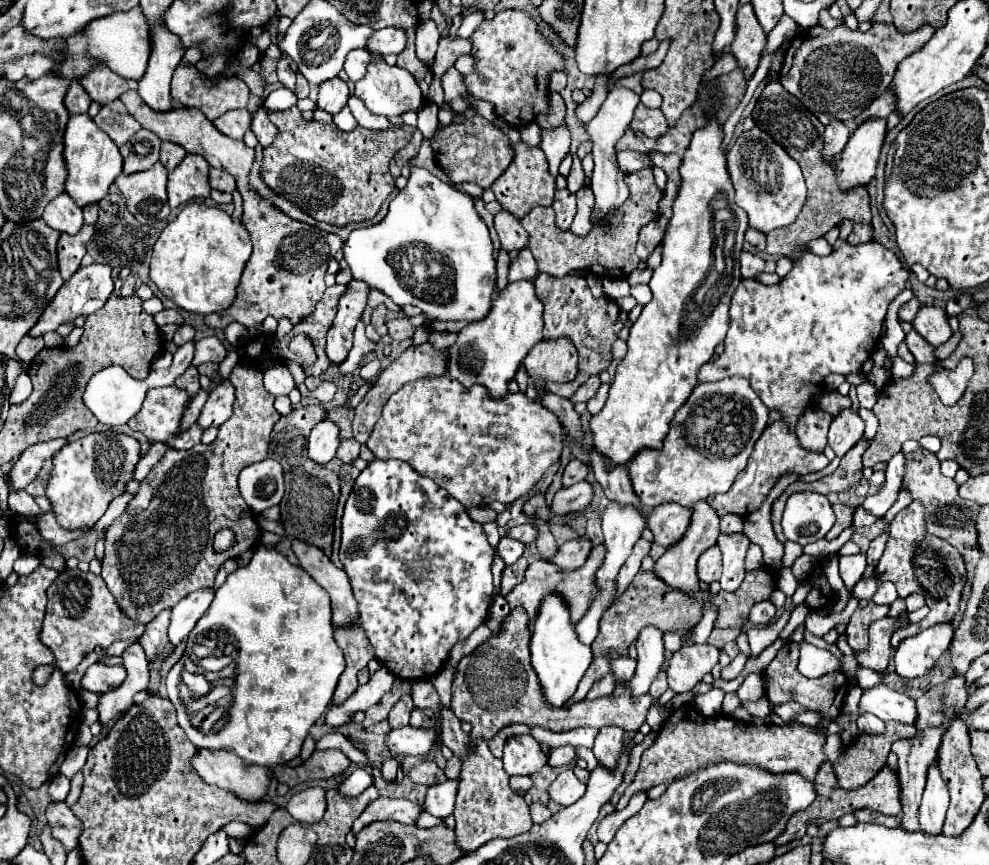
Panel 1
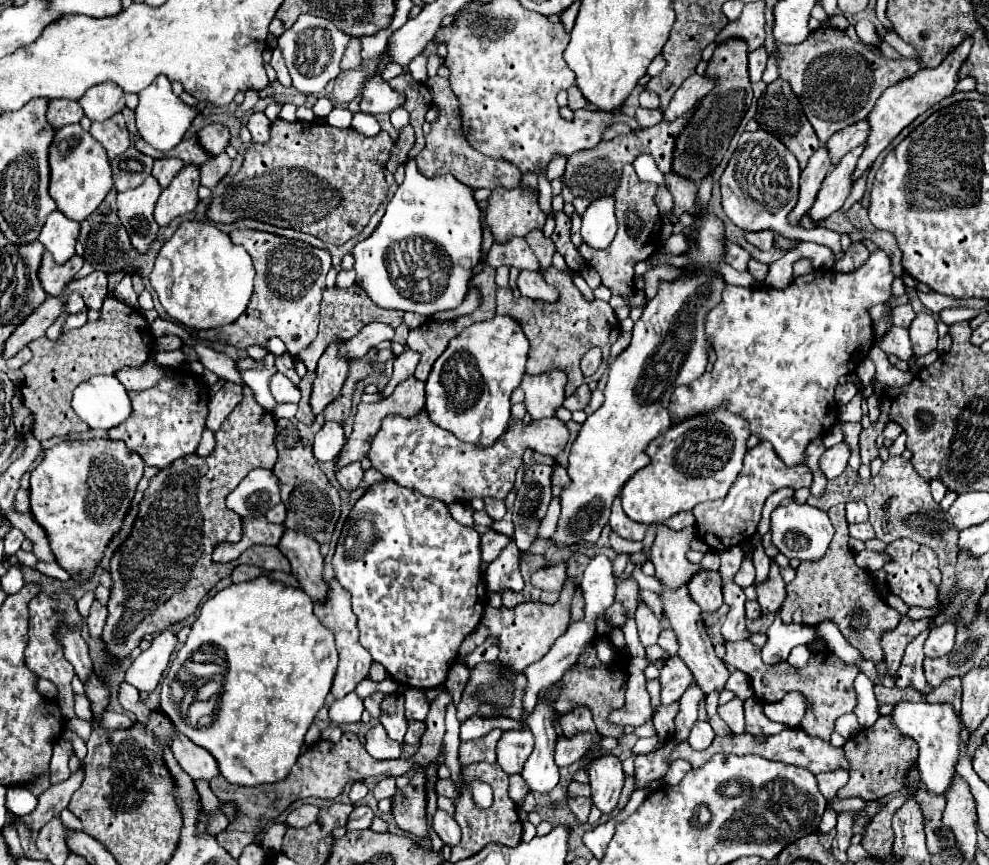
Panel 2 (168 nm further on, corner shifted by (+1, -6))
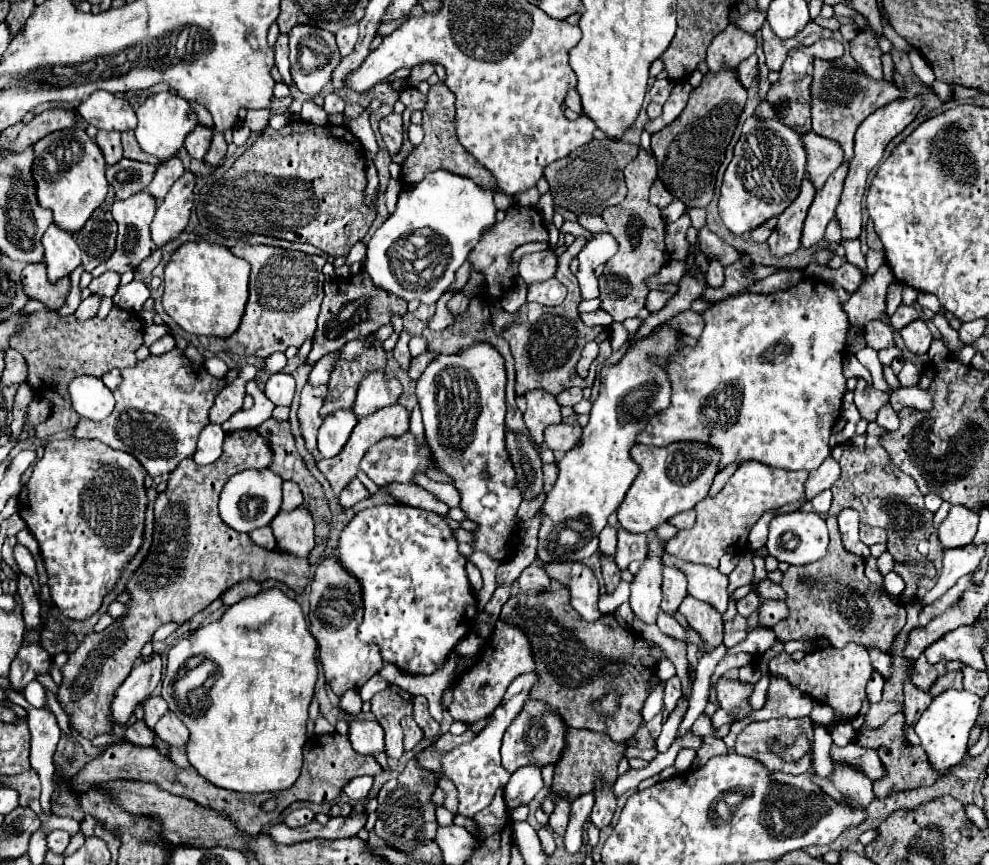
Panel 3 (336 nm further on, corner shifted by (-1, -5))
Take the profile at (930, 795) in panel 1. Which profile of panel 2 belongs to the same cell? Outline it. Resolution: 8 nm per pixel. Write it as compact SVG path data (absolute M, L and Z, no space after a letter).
M899 701L895 703L891 717L891 725L895 725L905 735L911 735L919 745L919 771L921 771L921 783L925 783L927 793L931 795L943 795L949 787L949 779L955 773L955 763L959 757L959 729L961 719L955 715L953 707L947 703L911 703L911 701Z

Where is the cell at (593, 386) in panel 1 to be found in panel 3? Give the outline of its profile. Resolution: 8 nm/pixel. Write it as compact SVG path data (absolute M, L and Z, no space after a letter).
M569 388L569 390L563 390L561 394L557 394L557 402L561 406L575 406L581 400L583 400L583 390L581 388Z

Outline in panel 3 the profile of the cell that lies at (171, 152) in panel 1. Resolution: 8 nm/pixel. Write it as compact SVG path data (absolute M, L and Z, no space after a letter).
M171 158L171 162L167 162L167 166L157 166L157 172L155 172L155 178L153 182L145 188L153 198L155 202L163 202L165 194L169 192L169 188L173 186L175 180L179 180L183 176L183 164L179 158Z

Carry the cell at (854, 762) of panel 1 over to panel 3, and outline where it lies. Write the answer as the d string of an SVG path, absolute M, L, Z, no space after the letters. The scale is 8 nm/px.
M897 712L881 728L867 730L867 732L861 732L857 736L859 746L875 748L879 752L879 758L881 758L885 770L887 770L887 778L873 784L873 790L875 790L877 798L885 798L889 792L903 792L903 790L921 788L921 786L933 786L941 776L947 774L947 772L935 770L929 764L929 758L927 758L927 754L925 754L925 750L921 746L905 746L903 744L903 724L905 724L903 712Z

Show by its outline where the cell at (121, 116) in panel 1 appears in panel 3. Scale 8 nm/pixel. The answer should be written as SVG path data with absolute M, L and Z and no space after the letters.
M99 130L97 136L95 136L95 142L101 148L101 152L103 152L109 166L117 164L123 158L119 136L121 136L119 132L105 132L105 130Z

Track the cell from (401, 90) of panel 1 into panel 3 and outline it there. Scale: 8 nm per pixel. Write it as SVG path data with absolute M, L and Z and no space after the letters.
M295 26L289 32L289 48L291 48L291 78L293 84L309 96L317 96L325 86L331 84L331 74L339 64L339 50L335 44L335 36L327 30L315 30L311 26Z

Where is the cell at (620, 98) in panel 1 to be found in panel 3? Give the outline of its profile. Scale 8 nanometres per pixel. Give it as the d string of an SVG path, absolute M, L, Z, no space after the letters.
M595 234L593 240L587 242L587 246L579 252L579 270L577 270L577 282L581 288L581 298L591 300L598 298L600 294L595 278L595 268L603 262L607 262L615 254L615 238L611 234Z

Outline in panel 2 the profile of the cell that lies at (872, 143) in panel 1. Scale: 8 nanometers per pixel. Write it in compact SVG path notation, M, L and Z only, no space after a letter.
M865 145L849 151L837 163L837 167L825 177L825 183L821 185L821 191L809 211L813 219L817 219L817 221L827 219L831 213L839 211L845 205L845 201L853 189L853 173L855 173L855 167L857 167L857 161L859 161L863 149L865 149Z

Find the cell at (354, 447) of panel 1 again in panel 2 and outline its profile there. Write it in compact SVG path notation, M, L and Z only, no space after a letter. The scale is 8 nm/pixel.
M355 461L355 463L349 463L345 467L341 467L341 471L337 471L337 479L339 483L345 487L345 489L355 489L361 479L363 479L363 469L361 469L361 463Z

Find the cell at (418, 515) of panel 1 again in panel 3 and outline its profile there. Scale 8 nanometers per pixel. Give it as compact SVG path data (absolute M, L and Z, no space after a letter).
M381 504L359 512L341 532L337 554L343 566L357 576L363 588L365 618L359 626L359 638L367 644L377 644L385 662L407 674L433 674L459 640L465 638L477 620L477 600L469 588L465 564L457 552L457 542L447 522L433 512L403 504Z

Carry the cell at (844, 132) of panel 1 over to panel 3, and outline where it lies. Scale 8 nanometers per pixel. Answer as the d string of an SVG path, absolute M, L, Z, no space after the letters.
M803 180L799 196L795 198L795 202L791 202L791 206L787 206L787 210L783 210L775 230L767 238L769 254L773 258L783 258L787 254L793 254L799 248L803 218L807 216L807 208L811 206L813 196L815 196L815 190L811 182Z

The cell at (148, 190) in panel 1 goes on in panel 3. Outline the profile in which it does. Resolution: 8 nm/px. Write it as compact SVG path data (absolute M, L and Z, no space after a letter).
M139 192L139 194L135 194L135 196L127 198L127 200L117 200L113 204L111 212L113 212L113 218L115 218L115 222L119 226L117 246L115 246L115 252L91 272L93 278L97 278L99 274L103 274L107 270L115 270L119 274L123 274L127 270L135 270L155 250L155 246L151 246L151 236L149 236L149 224L151 224L153 216L155 216L155 208L157 208L155 198L151 198L151 194L147 194L147 192Z

